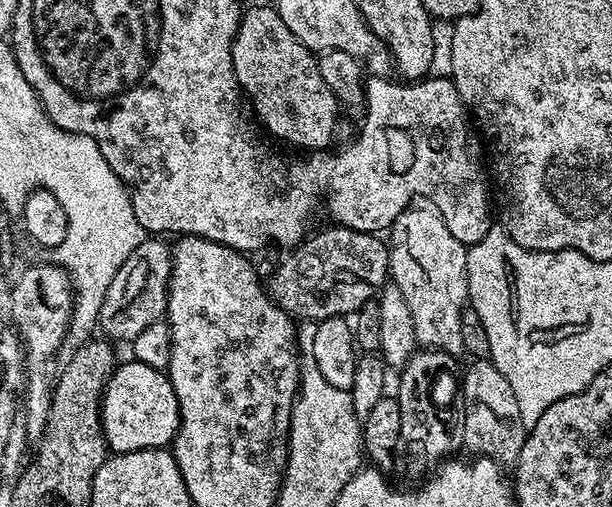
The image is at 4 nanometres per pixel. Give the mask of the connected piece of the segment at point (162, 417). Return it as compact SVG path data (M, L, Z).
M136 361L114 366L101 393L101 428L110 452L122 455L132 451L165 449L177 436L179 401L165 371L151 369Z

